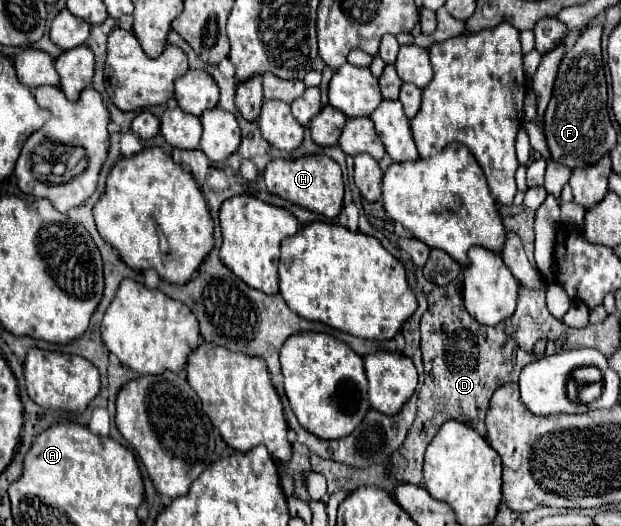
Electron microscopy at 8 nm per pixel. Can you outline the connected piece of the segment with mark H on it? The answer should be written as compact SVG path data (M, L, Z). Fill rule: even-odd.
M309 155L301 159L289 159L289 161L273 159L263 173L263 181L269 193L279 195L281 199L287 199L295 205L301 205L329 219L337 217L343 209L343 177L341 177L339 165L331 157Z

